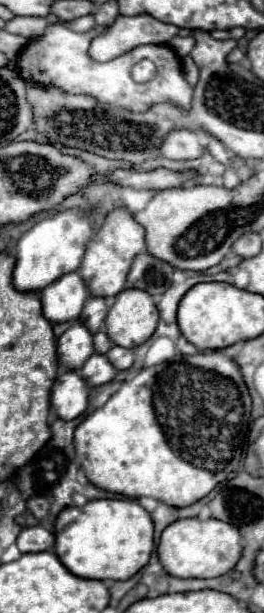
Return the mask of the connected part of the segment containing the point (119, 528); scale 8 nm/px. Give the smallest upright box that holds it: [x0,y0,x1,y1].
[54,498,154,580]

